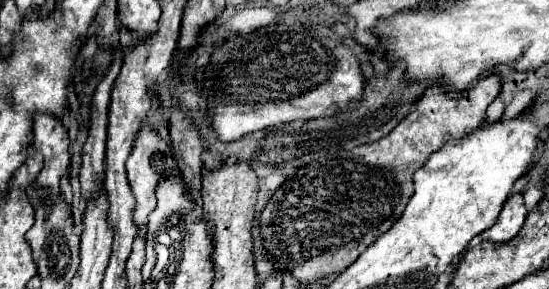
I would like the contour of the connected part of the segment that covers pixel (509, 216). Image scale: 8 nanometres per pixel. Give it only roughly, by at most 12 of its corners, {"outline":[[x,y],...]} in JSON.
{"outline":[[523,197],[505,201],[495,225],[481,239],[505,243],[523,227]]}

